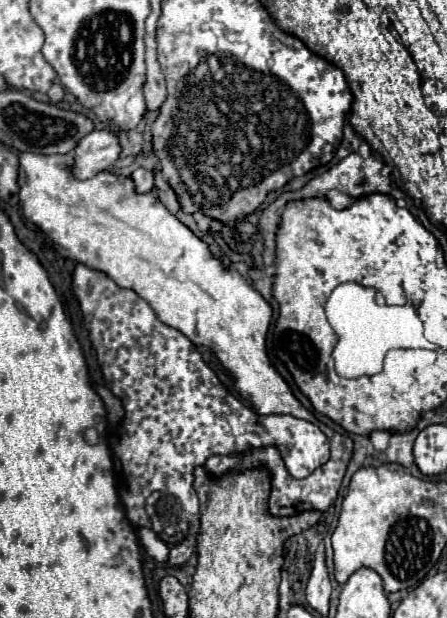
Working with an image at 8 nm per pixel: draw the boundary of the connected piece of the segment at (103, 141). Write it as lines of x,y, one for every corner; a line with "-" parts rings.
91,131
75,147
75,163
71,171
75,179
89,179
101,171
109,171
121,155
119,137
113,131

